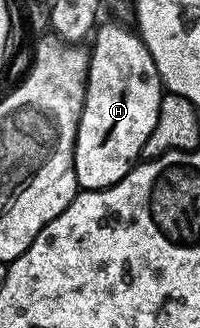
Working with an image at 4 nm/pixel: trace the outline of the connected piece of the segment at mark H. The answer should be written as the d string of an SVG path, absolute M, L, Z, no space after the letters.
M102 22L91 39L89 80L75 137L75 177L83 191L98 191L119 182L142 158L143 145L159 121L163 88L155 61L136 30L128 31L124 22L112 22Z

